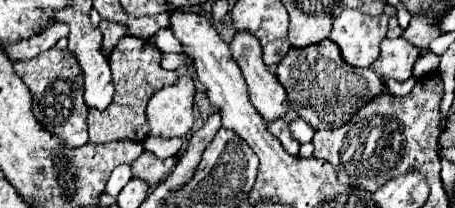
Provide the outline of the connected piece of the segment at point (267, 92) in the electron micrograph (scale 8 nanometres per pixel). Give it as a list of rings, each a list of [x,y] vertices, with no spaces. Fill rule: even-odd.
[[[239,32],[239,34],[235,34],[229,48],[231,48],[233,60],[239,64],[241,72],[245,76],[245,82],[249,88],[249,100],[255,106],[255,110],[259,112],[259,116],[265,122],[273,122],[277,118],[283,118],[287,112],[287,94],[285,94],[283,86],[279,84],[279,80],[275,78],[275,74],[271,74],[269,68],[263,64],[263,52],[261,52],[259,40],[249,32]]]

